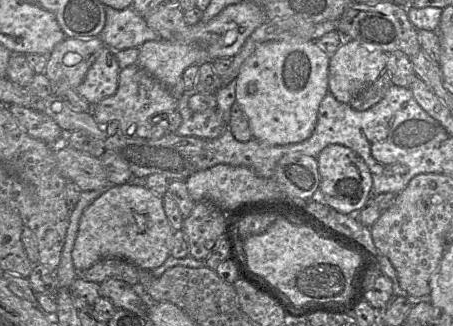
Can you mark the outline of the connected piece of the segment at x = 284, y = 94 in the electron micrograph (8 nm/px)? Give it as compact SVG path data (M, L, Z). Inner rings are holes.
M290 39L279 41L268 41L259 44L253 53L246 59L241 66L240 72L236 77L236 102L240 105L244 113L246 114L249 122L249 126L253 135L253 139L257 139L260 142L266 143L272 146L283 146L288 144L301 143L308 139L317 124L318 113L320 104L328 91L328 76L329 76L329 61L330 57L321 48L318 47L315 41L306 41L303 39ZM253 84L255 86L255 92L253 94L248 93L248 86Z

